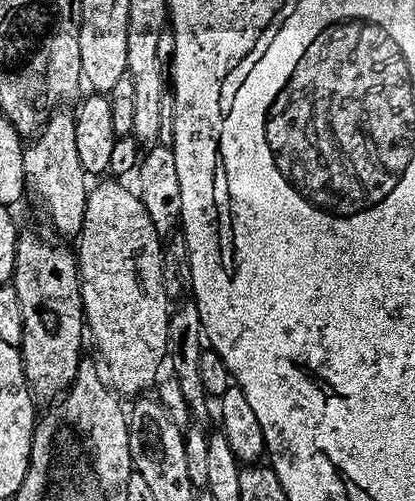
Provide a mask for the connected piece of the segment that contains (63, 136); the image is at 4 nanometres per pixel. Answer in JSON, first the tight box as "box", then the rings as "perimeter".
{"box":[22,110,91,237],"perimeter":[[[55,110],[22,150],[27,189],[38,199],[46,220],[62,236],[77,237],[82,230],[84,210],[90,197],[91,185],[86,184],[88,173],[80,166],[76,150],[76,126],[73,111]]]}

